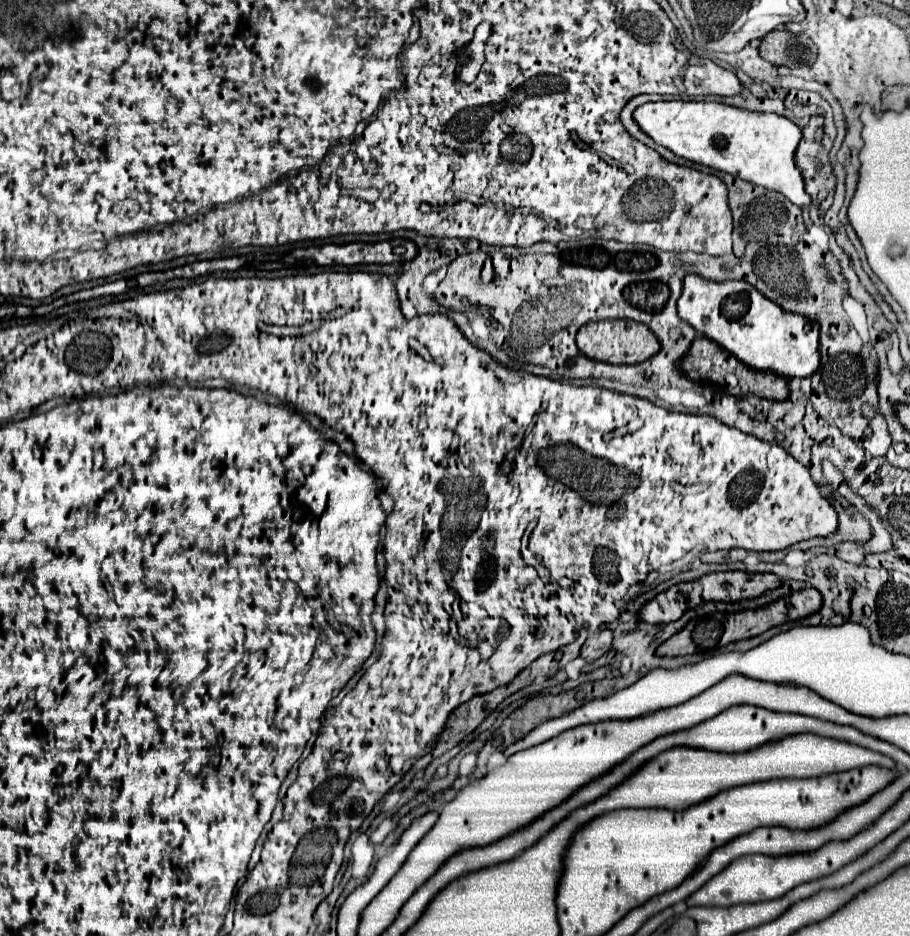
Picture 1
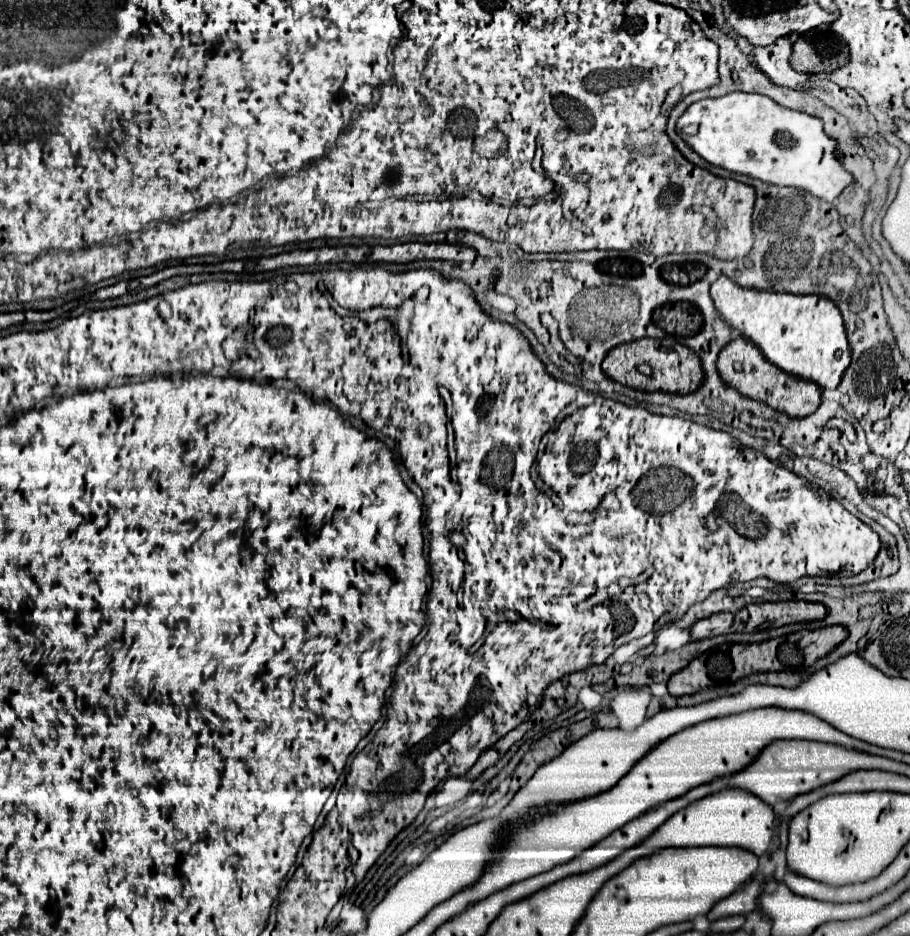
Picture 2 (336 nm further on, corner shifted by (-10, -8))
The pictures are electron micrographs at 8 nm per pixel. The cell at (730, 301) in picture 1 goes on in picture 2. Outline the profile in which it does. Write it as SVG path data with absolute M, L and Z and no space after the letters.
M719 276L711 284L711 298L719 316L747 336L771 364L797 378L815 382L819 388L837 388L843 370L851 362L849 344L839 308L817 294L779 294L759 292L737 286L727 276Z

